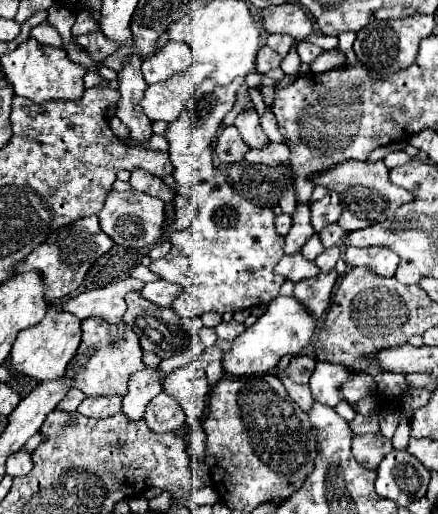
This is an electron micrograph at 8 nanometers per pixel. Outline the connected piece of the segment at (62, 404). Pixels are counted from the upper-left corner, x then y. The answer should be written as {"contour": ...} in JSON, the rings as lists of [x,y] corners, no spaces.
{"contour":[[[69,389],[67,395],[57,403],[57,409],[61,411],[75,411],[77,405],[85,399],[85,395],[81,391],[75,391],[75,389]]]}

